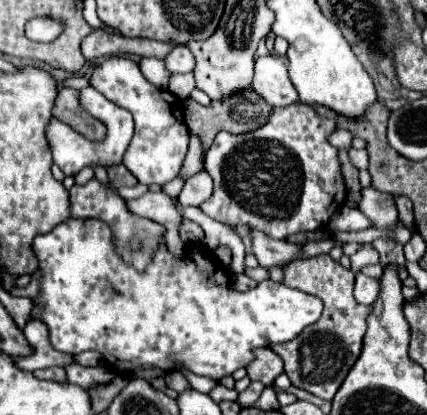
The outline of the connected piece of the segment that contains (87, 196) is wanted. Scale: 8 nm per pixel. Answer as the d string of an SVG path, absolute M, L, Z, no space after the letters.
M91 178L87 184L73 184L69 194L71 194L71 216L73 218L99 218L107 222L113 232L117 256L125 264L133 266L137 272L145 272L145 268L153 262L155 252L165 244L167 228L149 218L129 212L127 202L119 196L119 192L111 184L101 184L97 178Z

